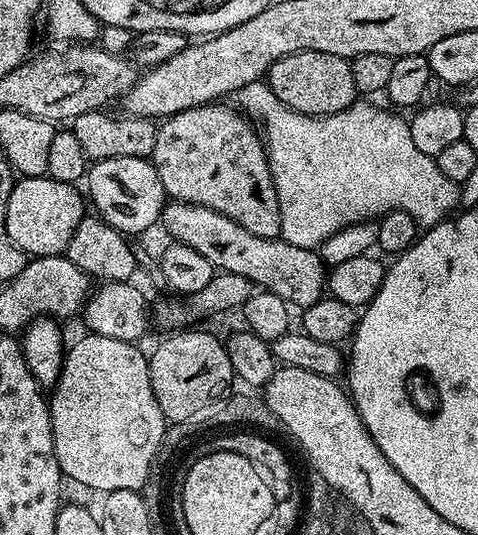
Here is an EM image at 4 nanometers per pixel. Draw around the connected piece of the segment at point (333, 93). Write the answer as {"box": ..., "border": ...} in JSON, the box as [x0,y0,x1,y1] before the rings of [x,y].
{"box":[267,52,359,116],"border":[[[295,52],[271,64],[267,81],[271,92],[275,92],[275,96],[287,104],[287,108],[300,114],[327,116],[343,112],[358,101],[359,95],[349,63],[350,59],[331,56],[331,52]]]}

